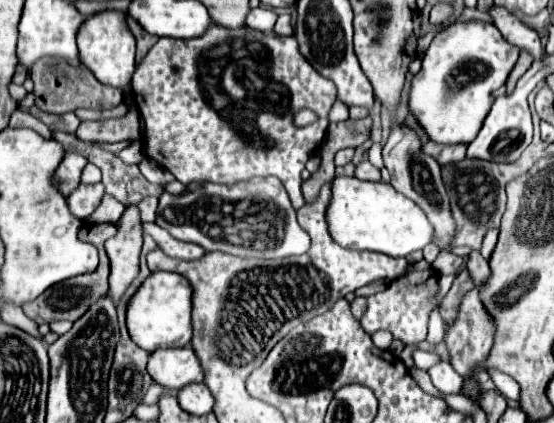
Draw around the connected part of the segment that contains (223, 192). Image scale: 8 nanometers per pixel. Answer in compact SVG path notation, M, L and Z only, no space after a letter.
M273 176L267 178L251 178L247 182L239 182L233 186L227 184L213 184L203 182L195 190L189 186L183 194L173 196L163 192L159 198L159 210L157 210L157 224L165 228L173 238L183 242L199 244L205 252L227 252L239 258L287 258L295 254L305 254L309 250L309 234L301 230L295 218L295 210L289 202L289 196L281 182Z

